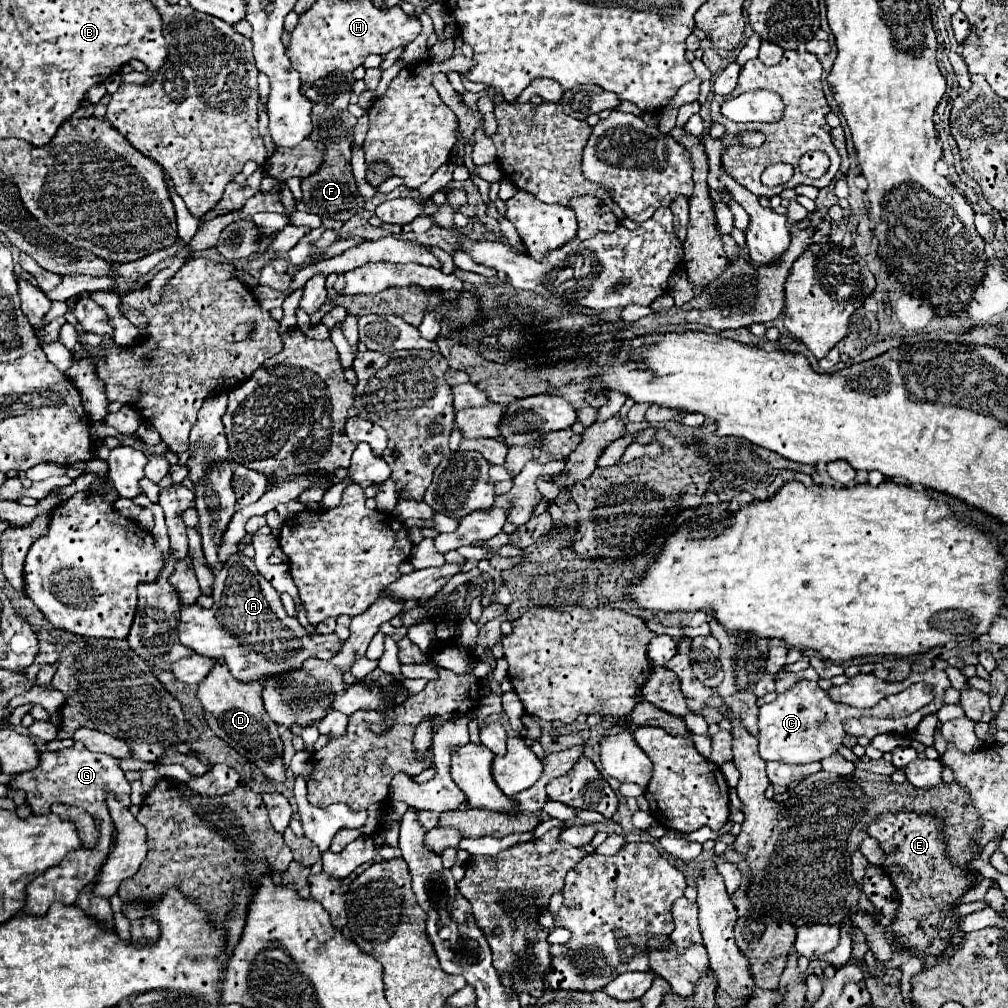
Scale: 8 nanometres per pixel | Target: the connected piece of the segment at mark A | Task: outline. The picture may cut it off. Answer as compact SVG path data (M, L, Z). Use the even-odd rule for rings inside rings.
M243 552L235 554L217 574L213 606L181 606L179 642L193 652L209 658L225 658L237 680L261 680L267 674L283 674L301 668L303 660L323 648L321 636L309 634L297 618L287 616L279 592L257 572L255 562ZM283 620L291 620L283 626Z

